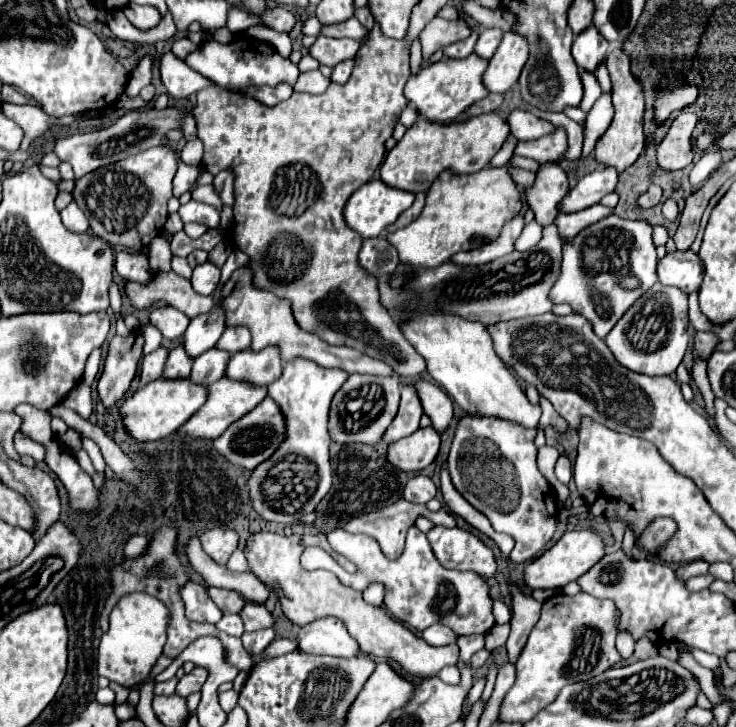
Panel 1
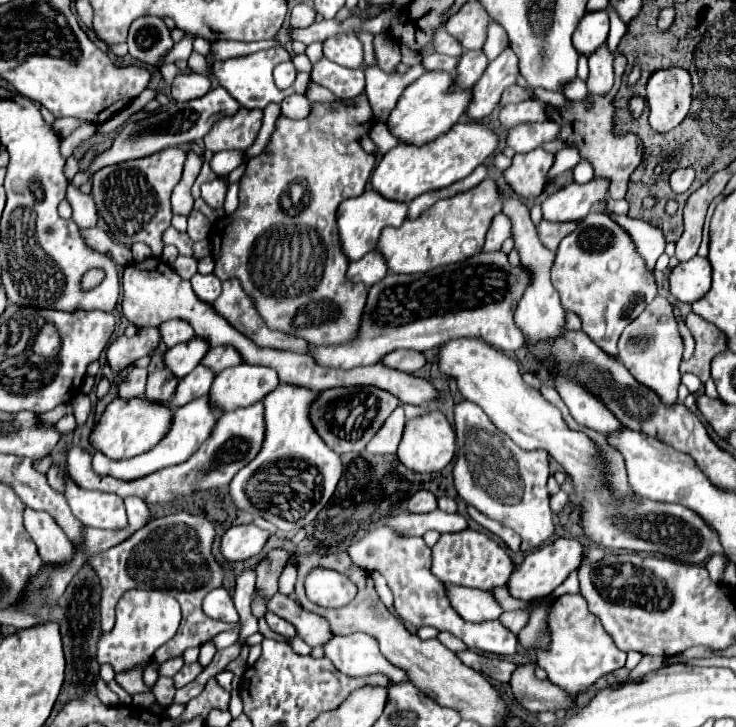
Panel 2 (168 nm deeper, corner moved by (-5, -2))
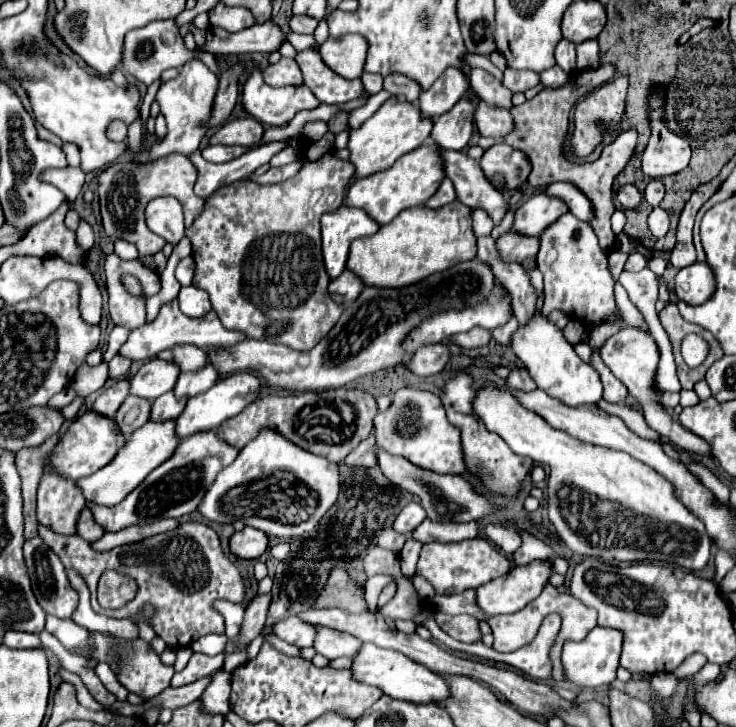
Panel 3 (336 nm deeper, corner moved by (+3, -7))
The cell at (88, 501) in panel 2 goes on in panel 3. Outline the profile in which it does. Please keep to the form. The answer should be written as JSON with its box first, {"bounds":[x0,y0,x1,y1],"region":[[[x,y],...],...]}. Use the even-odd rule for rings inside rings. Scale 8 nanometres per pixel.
{"bounds":[76,509,104,541],"region":[[[90,509],[82,511],[80,519],[78,519],[78,531],[76,531],[80,537],[84,537],[86,541],[96,541],[104,535],[102,527],[98,527],[98,523],[94,523],[94,517],[90,513]]]}

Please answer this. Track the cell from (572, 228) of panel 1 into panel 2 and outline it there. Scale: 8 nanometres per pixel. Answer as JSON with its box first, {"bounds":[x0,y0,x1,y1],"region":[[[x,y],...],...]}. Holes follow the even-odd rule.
{"bounds":[536,220,578,252],"region":[[[542,220],[542,222],[536,226],[536,230],[538,230],[538,236],[540,236],[540,242],[542,242],[548,250],[556,252],[558,242],[560,242],[566,234],[570,234],[570,230],[574,230],[576,224],[578,224],[578,222],[562,222],[562,224],[558,224],[558,222],[546,222],[546,220]]]}

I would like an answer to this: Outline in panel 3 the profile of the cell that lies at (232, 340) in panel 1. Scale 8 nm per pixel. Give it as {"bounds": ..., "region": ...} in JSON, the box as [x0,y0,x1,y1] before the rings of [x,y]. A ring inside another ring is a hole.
{"bounds":[174,361,220,397],"region":[[[208,361],[208,365],[202,367],[202,371],[180,373],[178,383],[174,387],[174,393],[176,393],[176,397],[184,397],[184,395],[194,397],[194,395],[210,389],[218,379],[220,379],[218,371],[214,371],[214,365]]]}

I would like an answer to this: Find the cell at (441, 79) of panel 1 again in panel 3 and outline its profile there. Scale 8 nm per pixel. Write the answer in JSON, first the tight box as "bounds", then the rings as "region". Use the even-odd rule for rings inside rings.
{"bounds":[348,97,434,179],"region":[[[390,97],[386,103],[380,105],[380,109],[368,121],[364,121],[360,129],[350,131],[348,149],[352,153],[350,161],[356,167],[356,179],[392,167],[398,157],[426,143],[432,127],[434,127],[434,119],[422,119],[422,111],[418,111],[418,105],[402,97]]]}

